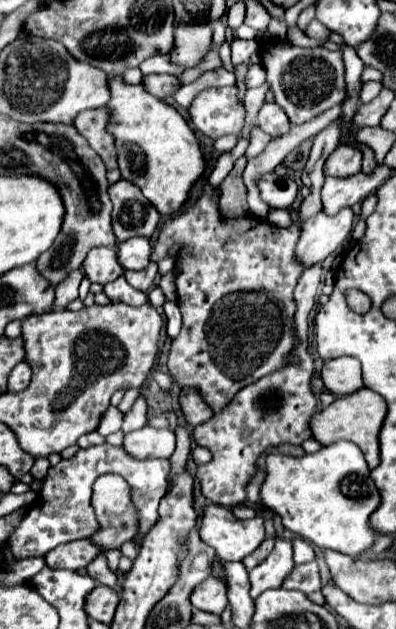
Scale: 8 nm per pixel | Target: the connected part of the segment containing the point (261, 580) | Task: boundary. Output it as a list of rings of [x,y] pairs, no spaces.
[[[276,539],[276,545],[262,561],[262,565],[254,567],[250,571],[250,595],[256,599],[266,589],[278,589],[282,587],[284,579],[292,573],[294,559],[292,559],[292,543],[288,539]]]

